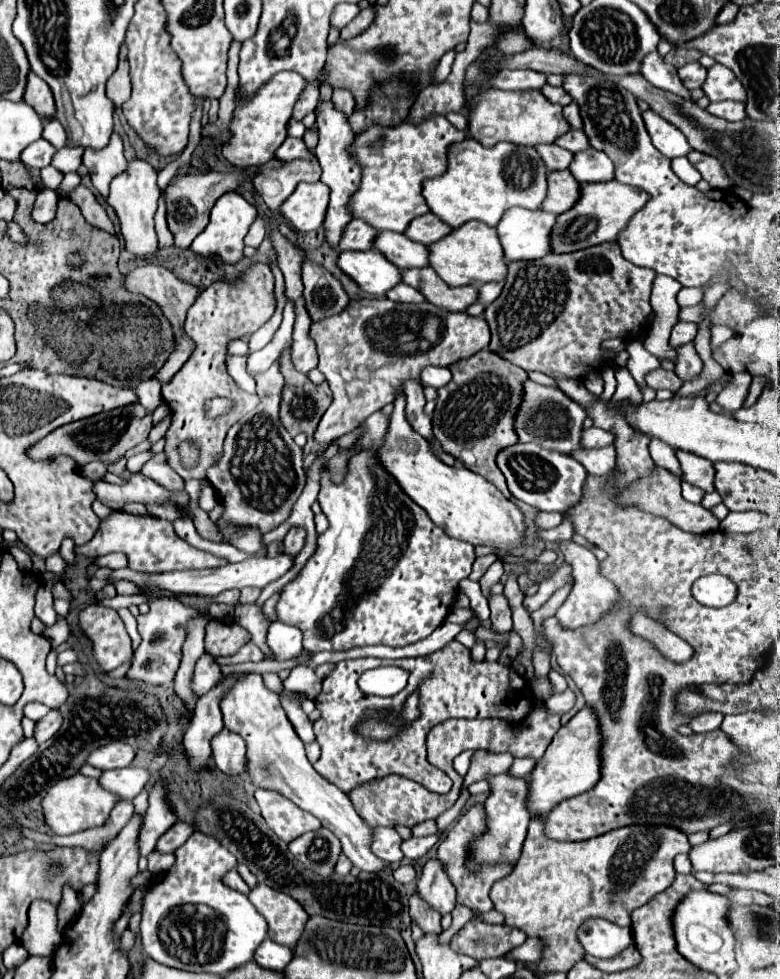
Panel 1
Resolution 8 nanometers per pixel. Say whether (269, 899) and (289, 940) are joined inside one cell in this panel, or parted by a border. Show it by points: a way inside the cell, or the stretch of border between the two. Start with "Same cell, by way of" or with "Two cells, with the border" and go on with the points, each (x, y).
Same cell, by way of (293, 931)

